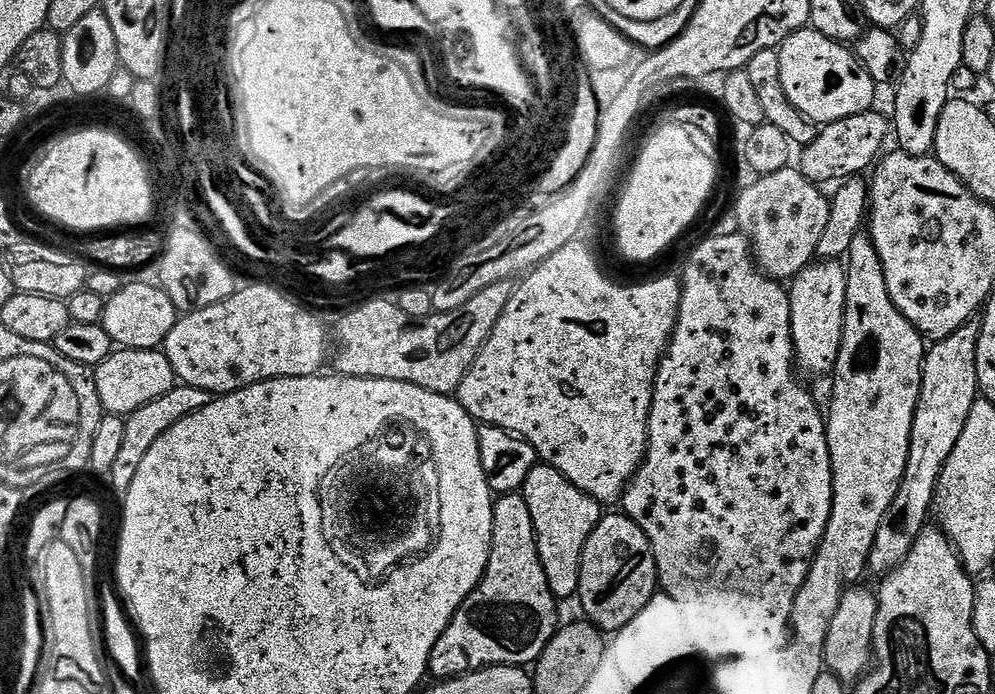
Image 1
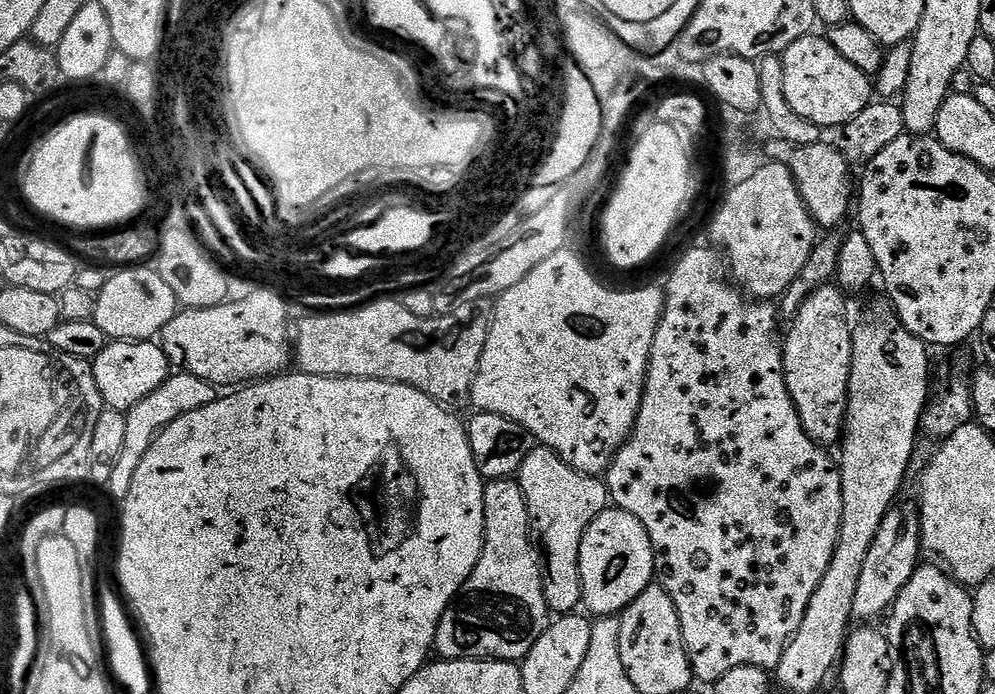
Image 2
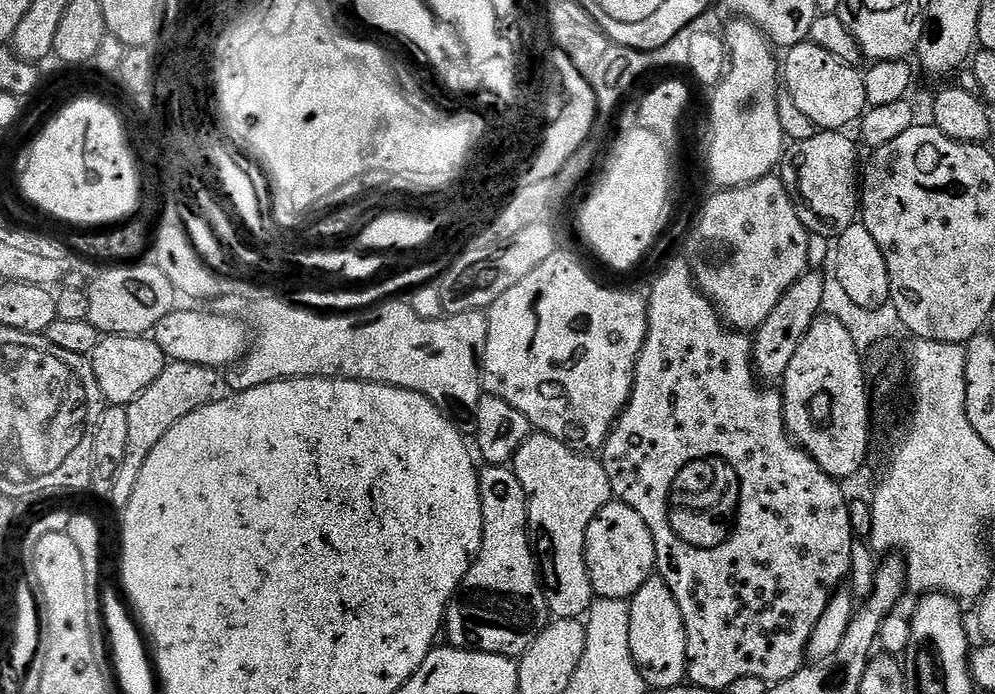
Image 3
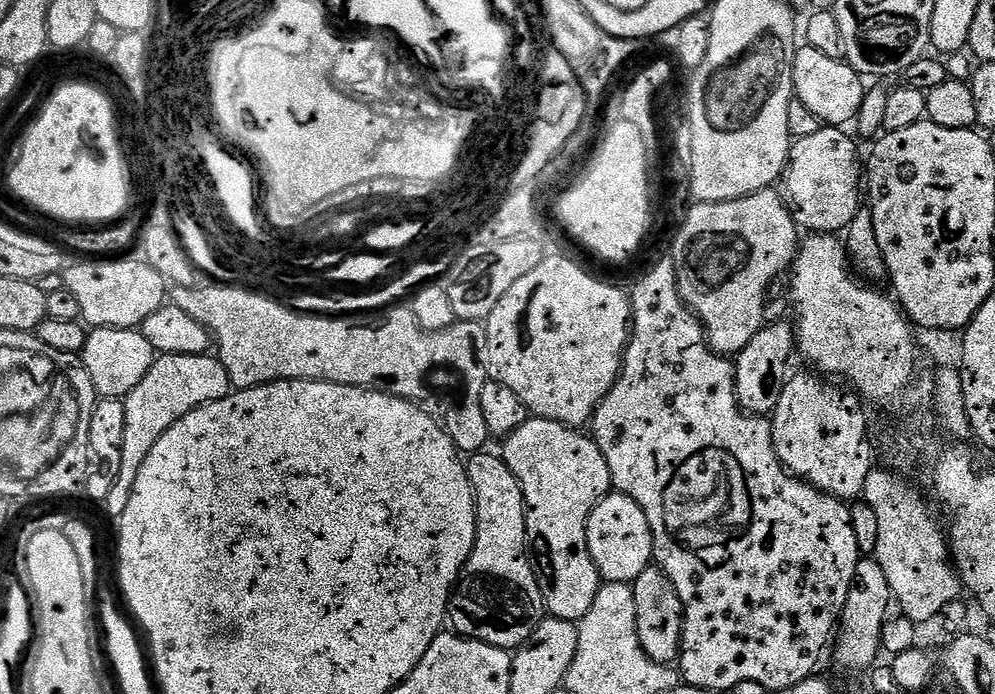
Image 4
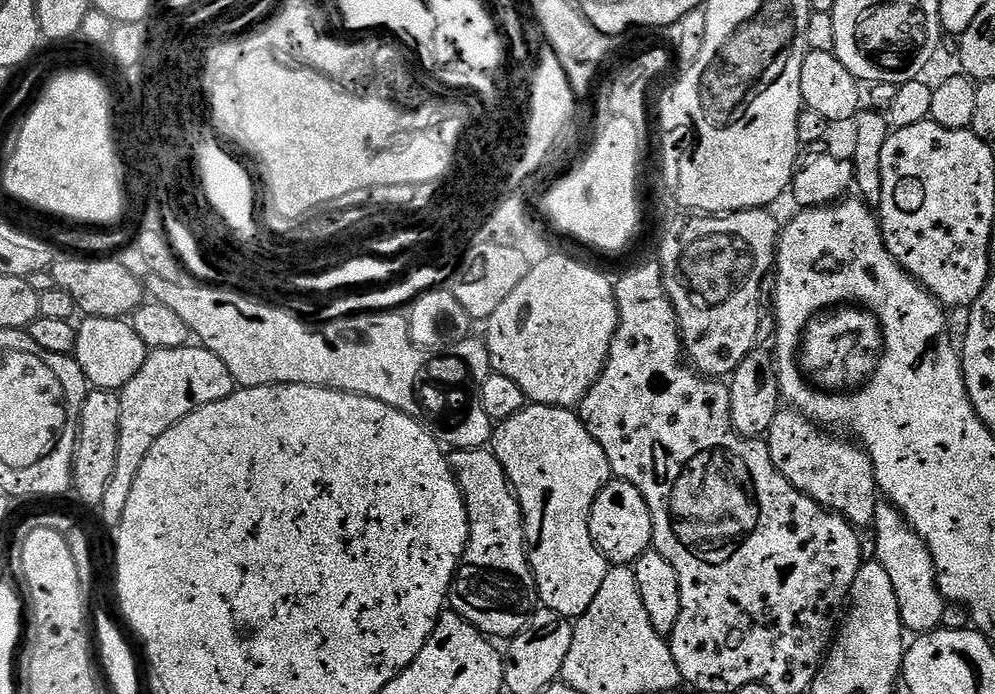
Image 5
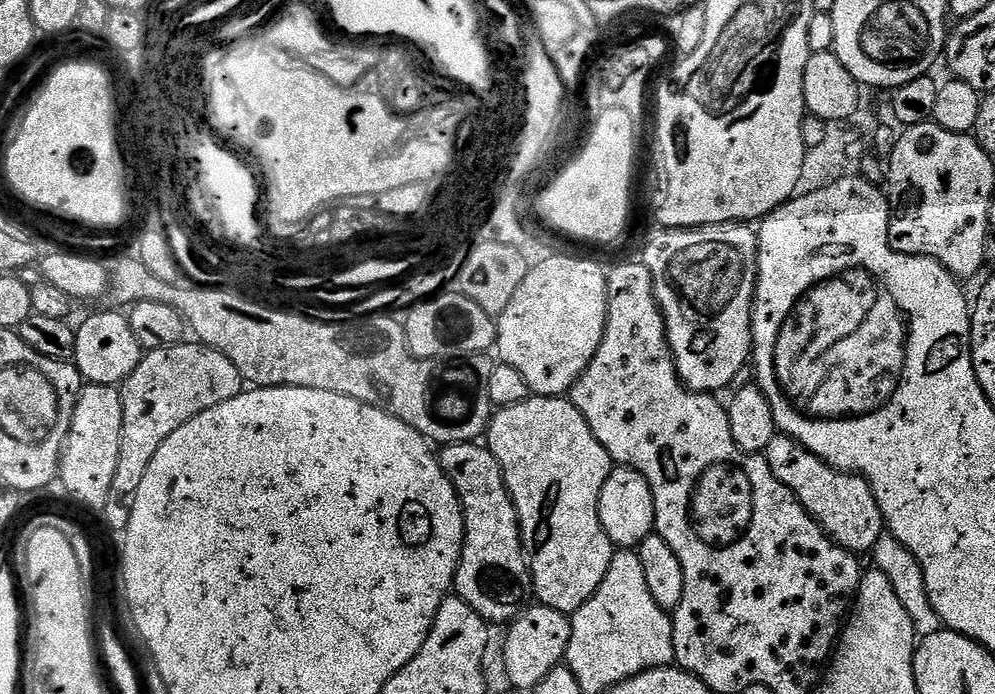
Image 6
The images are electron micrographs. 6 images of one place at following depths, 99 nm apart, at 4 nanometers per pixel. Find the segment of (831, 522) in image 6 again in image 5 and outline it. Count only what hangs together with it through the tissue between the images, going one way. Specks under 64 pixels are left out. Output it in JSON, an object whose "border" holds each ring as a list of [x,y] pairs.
{"border":[[[782,410],[774,422],[770,422],[766,437],[770,458],[782,478],[786,478],[786,482],[793,484],[802,494],[829,512],[843,516],[857,529],[867,529],[876,517],[878,503],[876,471],[872,460],[859,443],[851,439],[839,440],[828,432],[831,431],[807,420],[801,412]]]}

